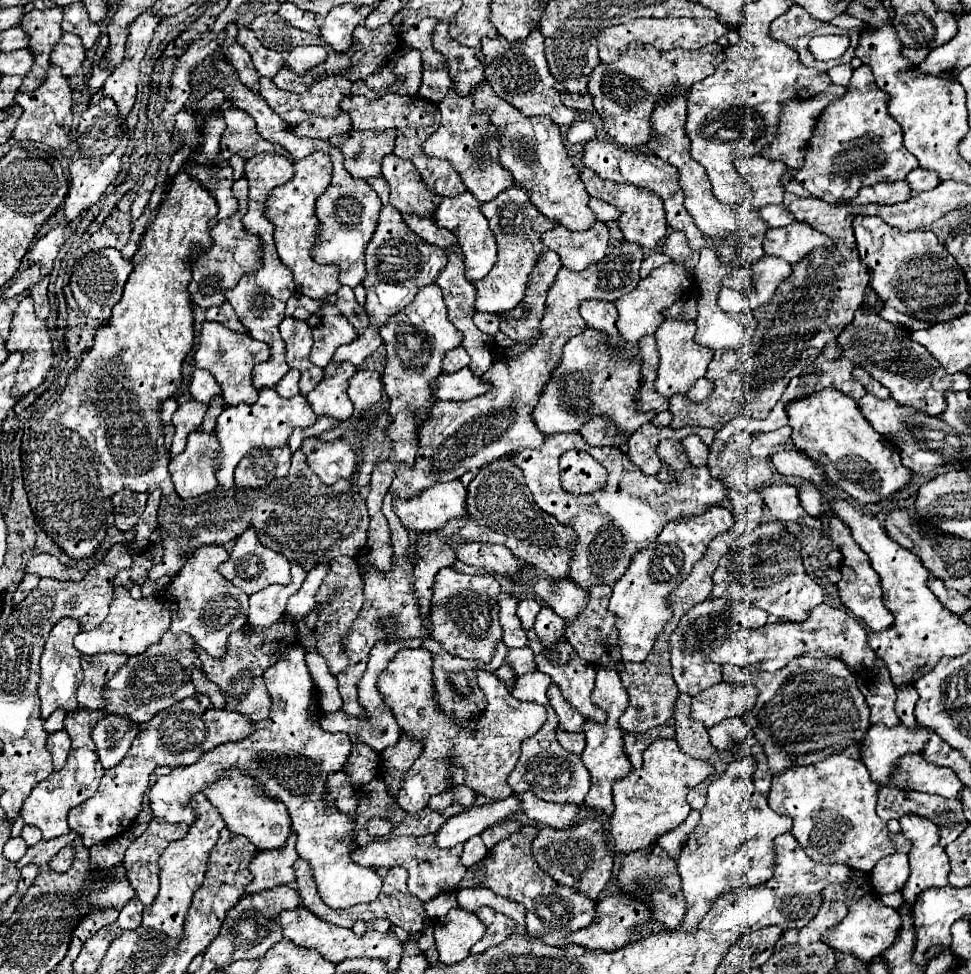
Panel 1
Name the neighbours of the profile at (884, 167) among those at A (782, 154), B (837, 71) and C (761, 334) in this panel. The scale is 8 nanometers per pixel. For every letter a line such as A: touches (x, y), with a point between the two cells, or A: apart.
A: touches (815, 127)
B: touches (850, 79)
C: touches (826, 201)

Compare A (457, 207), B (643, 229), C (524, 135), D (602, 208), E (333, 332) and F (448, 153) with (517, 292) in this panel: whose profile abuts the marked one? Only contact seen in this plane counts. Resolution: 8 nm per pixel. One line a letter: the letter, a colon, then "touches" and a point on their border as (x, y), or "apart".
A: touches (495, 243)
B: apart
C: touches (534, 205)
D: apart
E: apart
F: touches (498, 194)

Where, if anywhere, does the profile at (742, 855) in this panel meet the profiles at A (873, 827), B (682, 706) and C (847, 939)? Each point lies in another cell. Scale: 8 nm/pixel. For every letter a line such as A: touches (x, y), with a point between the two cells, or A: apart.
A: touches (779, 813)
B: touches (728, 765)
C: apart

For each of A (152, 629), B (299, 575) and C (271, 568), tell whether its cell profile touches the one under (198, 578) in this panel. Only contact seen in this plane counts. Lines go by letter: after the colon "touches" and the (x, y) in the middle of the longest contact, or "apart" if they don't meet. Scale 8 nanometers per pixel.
A: touches (170, 611)
B: touches (247, 609)
C: touches (228, 579)

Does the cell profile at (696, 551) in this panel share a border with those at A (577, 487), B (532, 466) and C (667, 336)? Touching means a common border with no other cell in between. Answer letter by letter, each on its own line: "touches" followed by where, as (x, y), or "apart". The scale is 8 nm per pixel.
A: apart
B: touches (658, 535)
C: apart

